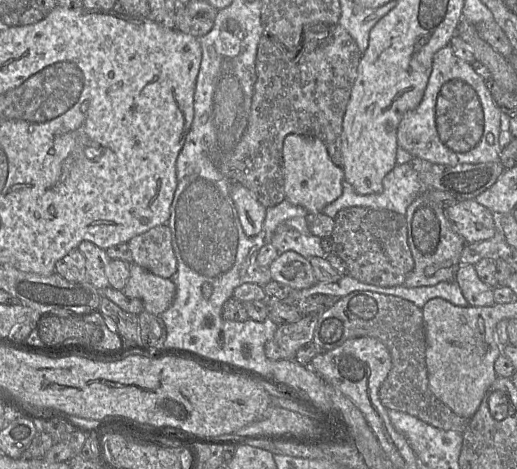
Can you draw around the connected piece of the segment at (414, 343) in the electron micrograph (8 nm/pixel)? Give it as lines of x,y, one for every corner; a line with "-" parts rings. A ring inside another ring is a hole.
354,291
340,299
324,311
317,320
313,342
322,352
332,350
348,339
372,337
380,340
388,349
392,367
379,388
379,398
388,410
396,410
410,414
418,419
443,430
464,433
470,419
455,414
431,392
426,368
426,333
422,309
409,300
371,291

